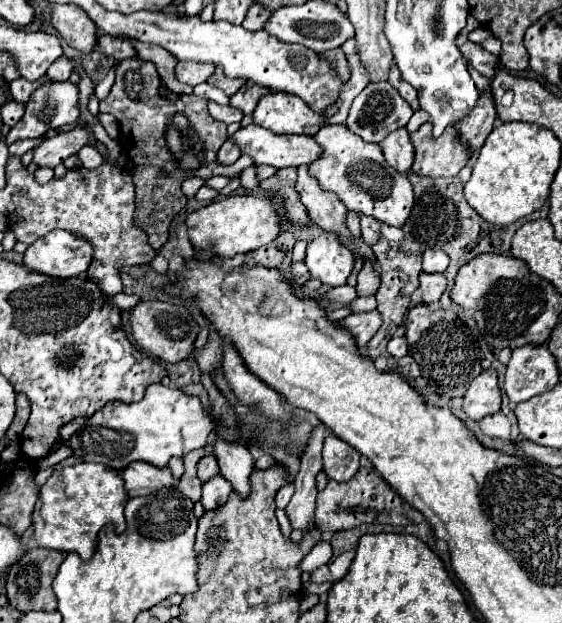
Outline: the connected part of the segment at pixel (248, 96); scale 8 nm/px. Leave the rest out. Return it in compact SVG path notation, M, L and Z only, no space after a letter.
M247 82L247 84L231 98L231 106L243 110L243 114L251 114L251 112L255 110L259 98L265 96L265 94L269 94L269 92L273 92L273 90L269 90L269 88L265 88L265 86L259 86L259 84L255 84L255 82Z

